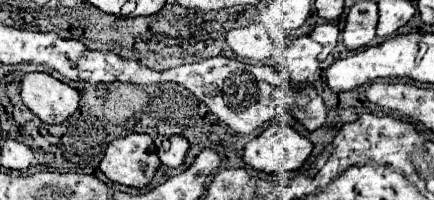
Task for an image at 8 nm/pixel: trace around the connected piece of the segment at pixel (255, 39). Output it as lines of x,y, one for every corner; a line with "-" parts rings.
250,24
228,32
226,42
236,56
252,62
262,62
272,52
272,42
260,24

